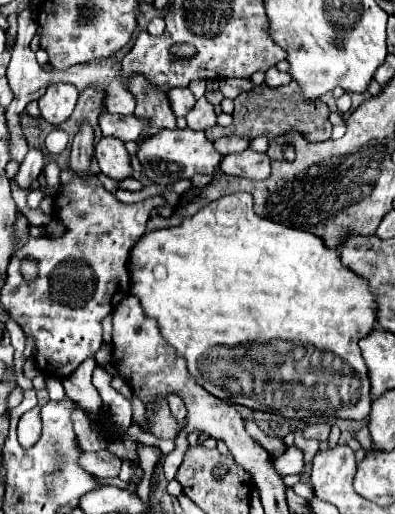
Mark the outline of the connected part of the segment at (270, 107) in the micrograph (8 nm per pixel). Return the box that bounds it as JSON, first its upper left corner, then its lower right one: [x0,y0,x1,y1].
[205,81,331,141]

